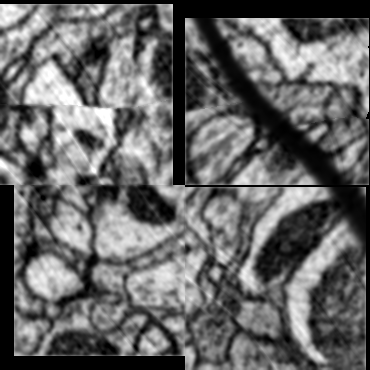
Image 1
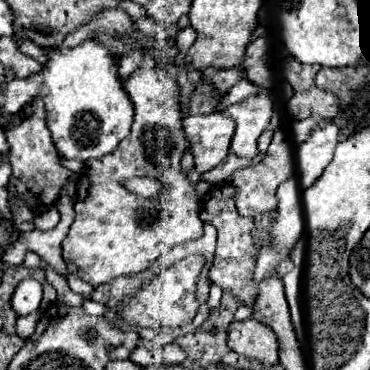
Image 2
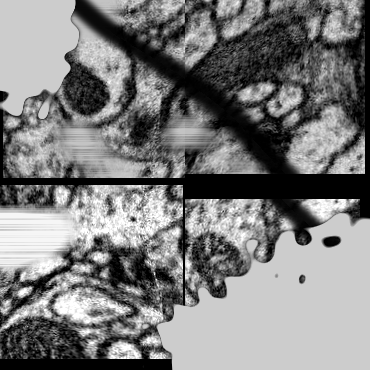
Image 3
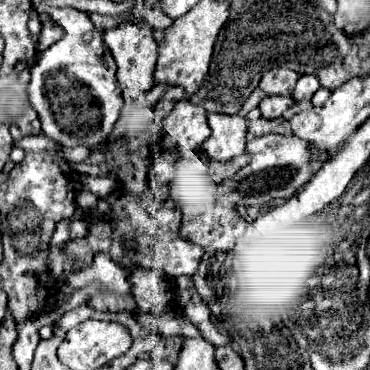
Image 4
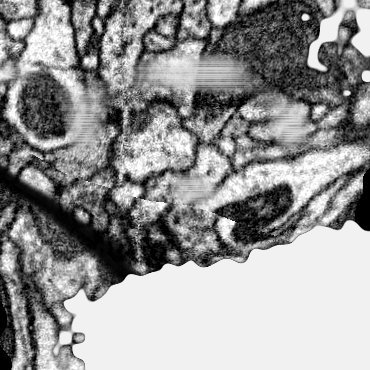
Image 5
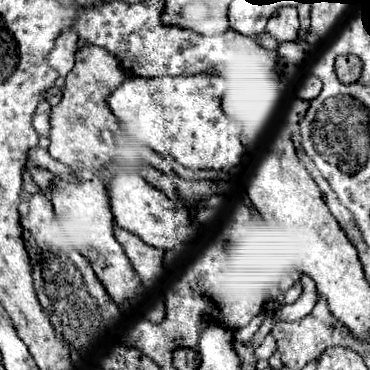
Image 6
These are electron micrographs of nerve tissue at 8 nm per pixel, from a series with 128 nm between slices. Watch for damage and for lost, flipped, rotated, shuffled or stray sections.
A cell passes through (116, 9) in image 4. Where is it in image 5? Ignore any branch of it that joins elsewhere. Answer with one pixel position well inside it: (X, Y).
(17, 30)

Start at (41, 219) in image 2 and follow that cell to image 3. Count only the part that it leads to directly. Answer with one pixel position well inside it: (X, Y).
(61, 197)

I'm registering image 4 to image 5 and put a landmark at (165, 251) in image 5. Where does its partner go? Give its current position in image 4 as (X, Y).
(179, 236)

